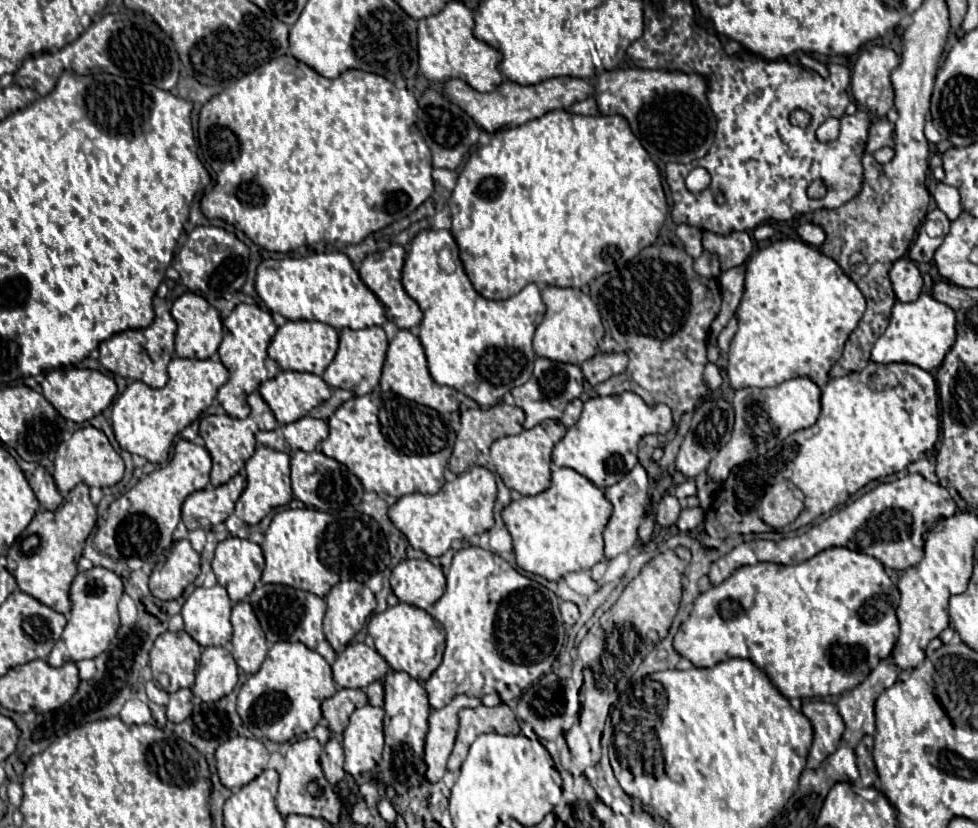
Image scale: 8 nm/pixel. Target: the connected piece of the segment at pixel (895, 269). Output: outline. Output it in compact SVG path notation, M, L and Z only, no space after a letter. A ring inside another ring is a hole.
M898 260L890 268L890 280L898 302L914 302L922 290L922 276L910 260Z

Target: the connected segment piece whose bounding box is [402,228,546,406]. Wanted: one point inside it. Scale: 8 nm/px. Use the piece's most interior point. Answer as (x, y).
(475, 345)

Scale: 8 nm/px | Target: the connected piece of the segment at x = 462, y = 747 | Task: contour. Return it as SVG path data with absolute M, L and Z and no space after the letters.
M498 704L494 708L478 706L478 708L464 708L458 712L458 736L454 742L454 750L448 758L448 770L458 774L462 762L466 760L470 744L482 732L496 732L496 734L520 734L520 724L514 712L506 704Z

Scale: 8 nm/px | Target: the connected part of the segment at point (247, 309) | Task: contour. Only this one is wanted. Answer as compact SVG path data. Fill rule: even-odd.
M238 304L232 314L224 320L224 340L218 348L218 356L222 364L230 372L230 380L218 390L216 400L222 404L228 416L234 418L246 418L250 414L250 406L246 404L246 396L258 390L258 386L278 374L278 364L274 360L268 360L266 348L276 334L276 324L272 320L272 314L250 304Z

